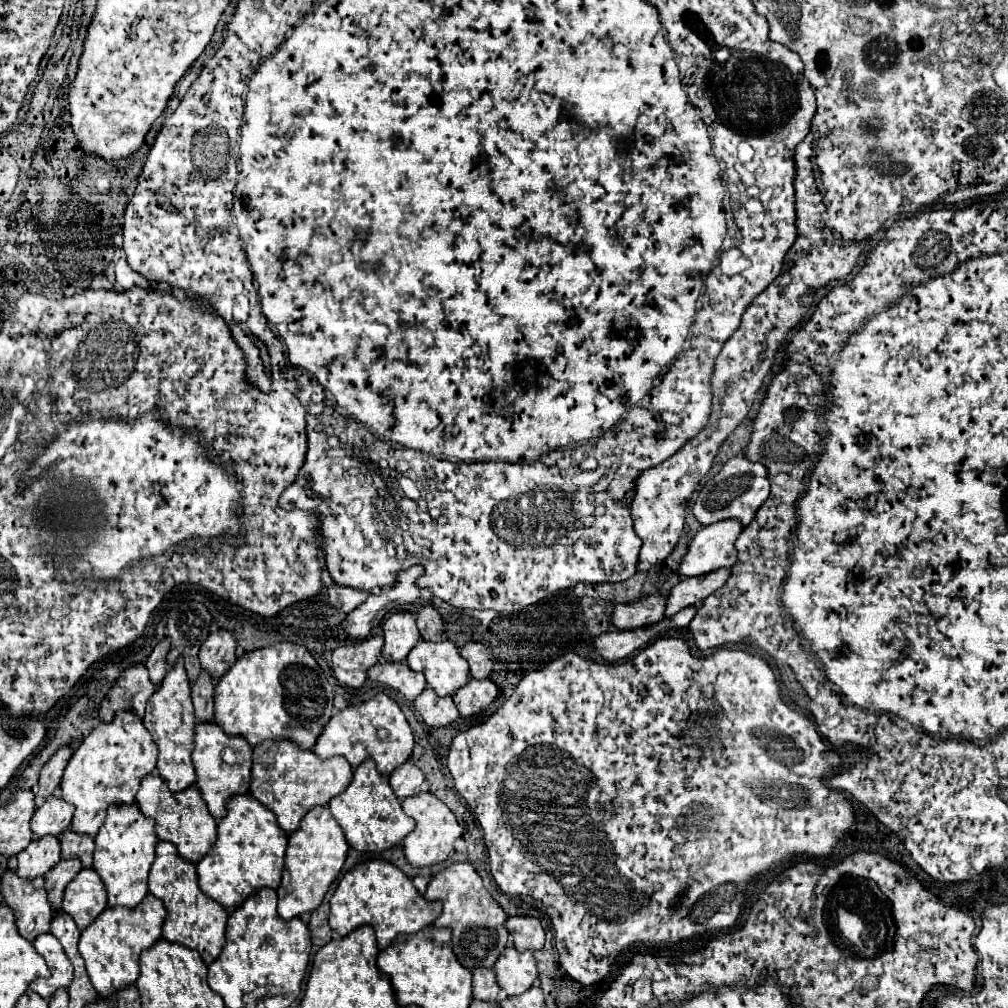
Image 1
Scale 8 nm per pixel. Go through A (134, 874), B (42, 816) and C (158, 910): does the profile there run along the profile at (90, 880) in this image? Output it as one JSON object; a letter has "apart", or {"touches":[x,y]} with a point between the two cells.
{"A":{"touches":[103,885]},"B":"apart","C":{"touches":[94,919]}}

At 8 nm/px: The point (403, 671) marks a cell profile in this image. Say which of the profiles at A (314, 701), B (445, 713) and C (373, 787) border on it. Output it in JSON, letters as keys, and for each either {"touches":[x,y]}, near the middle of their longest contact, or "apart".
{"A":"apart","B":{"touches":[418,695]},"C":"apart"}

